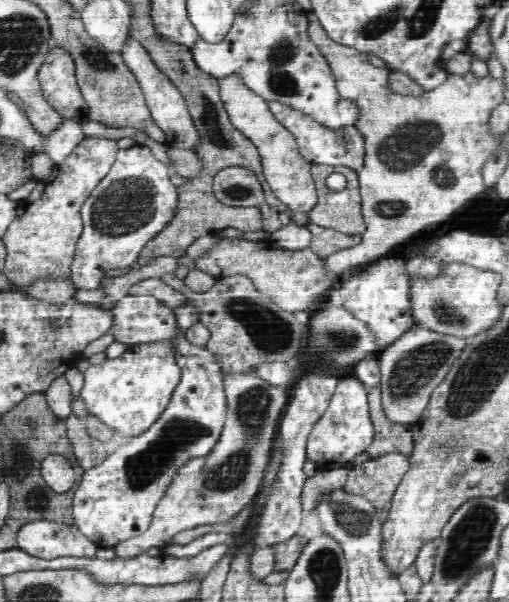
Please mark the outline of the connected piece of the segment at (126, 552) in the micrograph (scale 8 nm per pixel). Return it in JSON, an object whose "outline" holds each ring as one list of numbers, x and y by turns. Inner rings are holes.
{"outline":[[224,373,223,380,227,417,220,439,205,456,192,456,179,467,158,501,148,529,114,546,114,554,119,558,133,558,150,547,165,547,180,531,230,523,258,495,271,441,279,429,278,419,283,417,289,395,286,389,267,383,256,374]]}

